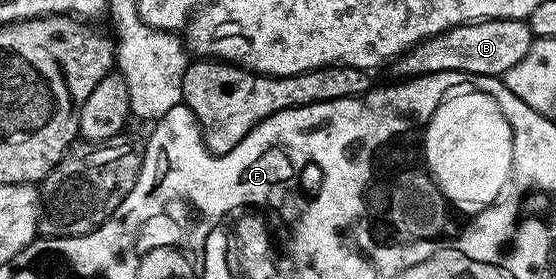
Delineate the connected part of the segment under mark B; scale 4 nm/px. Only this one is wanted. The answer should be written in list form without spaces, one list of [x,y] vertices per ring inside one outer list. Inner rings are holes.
[[[477,20],[471,24],[459,24],[457,28],[451,28],[424,40],[404,55],[391,61],[393,77],[411,78],[414,76],[429,76],[435,72],[469,72],[475,76],[503,77],[504,72],[512,66],[518,66],[518,62],[526,58],[530,51],[534,37],[527,20]]]

